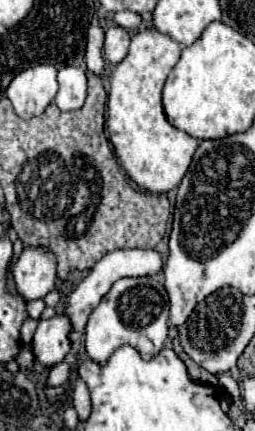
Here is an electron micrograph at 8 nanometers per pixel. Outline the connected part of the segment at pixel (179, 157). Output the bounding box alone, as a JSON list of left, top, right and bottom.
[106,29,198,195]

